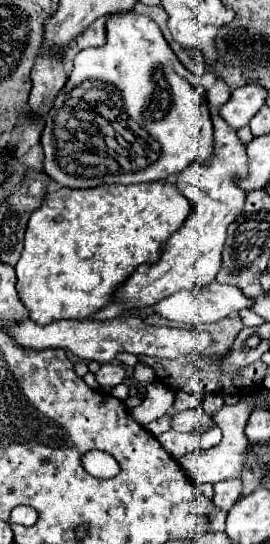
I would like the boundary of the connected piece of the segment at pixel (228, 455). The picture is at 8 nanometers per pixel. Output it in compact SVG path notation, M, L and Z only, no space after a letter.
M248 394L248 398L240 398L240 402L234 404L234 406L222 406L222 410L214 416L214 422L224 432L224 438L216 448L208 448L208 450L198 448L190 454L176 458L176 462L186 470L186 474L194 482L214 484L214 482L220 482L220 480L226 480L226 478L234 478L242 472L242 466L244 466L244 460L246 460L246 446L248 446L248 440L244 436L244 426L246 426L250 412L252 412L252 398L254 398L254 394Z

